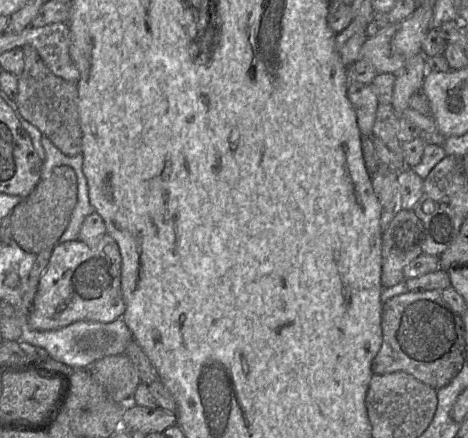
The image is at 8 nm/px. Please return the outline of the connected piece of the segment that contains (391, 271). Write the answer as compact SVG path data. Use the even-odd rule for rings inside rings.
M398 210L382 232L381 284L395 286L404 278L404 267L422 254L424 227L413 210Z

